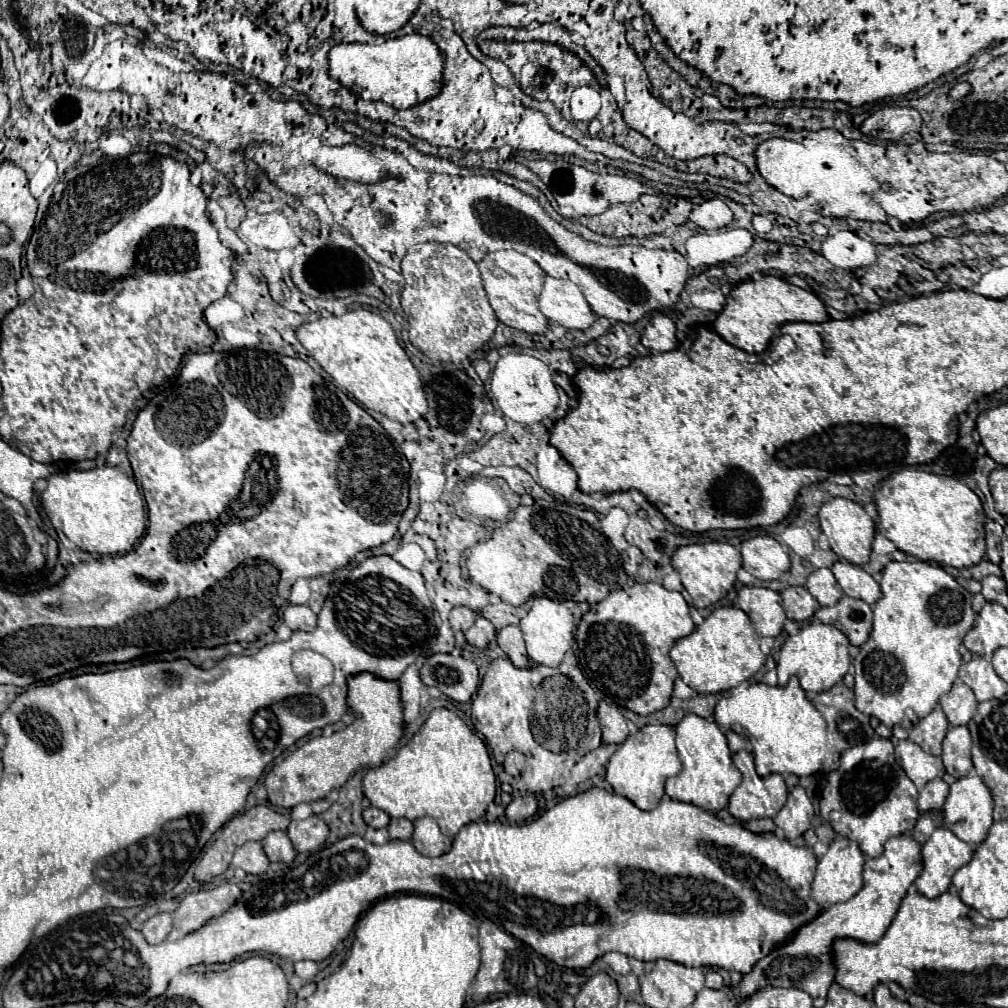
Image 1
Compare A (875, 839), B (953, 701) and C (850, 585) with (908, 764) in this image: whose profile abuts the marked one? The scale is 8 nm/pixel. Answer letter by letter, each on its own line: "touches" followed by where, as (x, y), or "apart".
A: touches (903, 769)
B: apart
C: apart

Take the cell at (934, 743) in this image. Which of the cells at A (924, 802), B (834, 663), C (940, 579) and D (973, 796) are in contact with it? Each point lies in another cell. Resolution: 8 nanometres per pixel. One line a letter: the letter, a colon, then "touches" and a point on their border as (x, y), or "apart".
A: apart
B: apart
C: touches (924, 717)
D: apart

